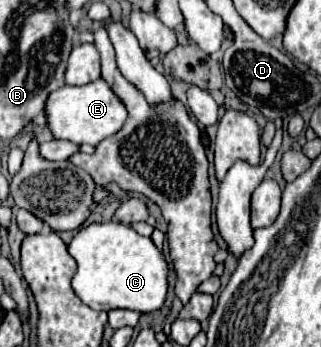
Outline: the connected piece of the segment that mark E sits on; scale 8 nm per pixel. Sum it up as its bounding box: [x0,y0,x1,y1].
[45,77,127,145]

